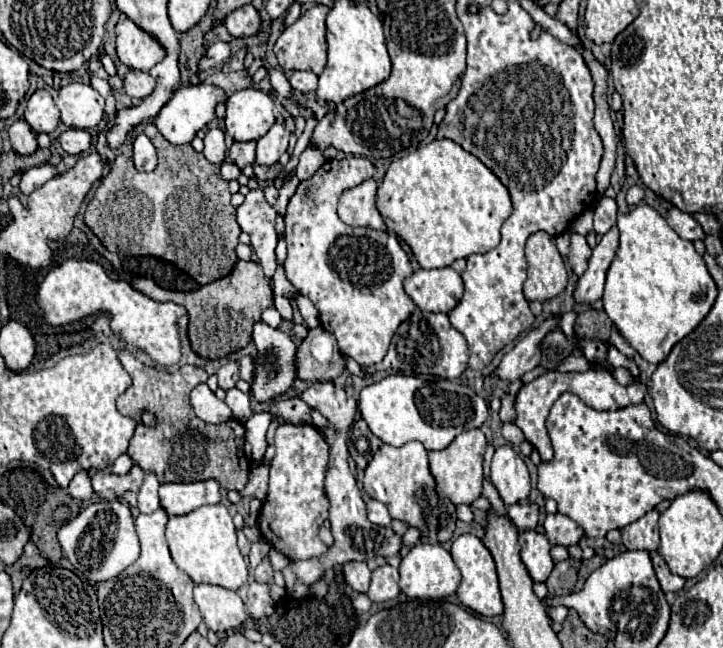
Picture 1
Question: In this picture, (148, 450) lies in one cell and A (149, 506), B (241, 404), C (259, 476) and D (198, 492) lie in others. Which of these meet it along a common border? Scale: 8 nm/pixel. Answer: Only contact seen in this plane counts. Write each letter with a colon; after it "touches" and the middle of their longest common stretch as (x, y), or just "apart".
A: touches (156, 477)
B: touches (238, 421)
C: touches (246, 481)
D: touches (194, 481)

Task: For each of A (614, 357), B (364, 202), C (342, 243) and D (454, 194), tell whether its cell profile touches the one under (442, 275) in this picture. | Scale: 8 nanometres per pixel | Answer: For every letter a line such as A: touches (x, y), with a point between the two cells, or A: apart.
A: apart
B: apart
C: touches (405, 290)
D: touches (433, 268)

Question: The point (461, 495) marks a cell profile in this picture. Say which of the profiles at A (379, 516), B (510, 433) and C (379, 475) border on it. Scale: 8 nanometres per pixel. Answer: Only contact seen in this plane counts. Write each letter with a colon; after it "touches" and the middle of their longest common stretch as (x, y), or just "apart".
A: apart
B: apart
C: touches (436, 483)

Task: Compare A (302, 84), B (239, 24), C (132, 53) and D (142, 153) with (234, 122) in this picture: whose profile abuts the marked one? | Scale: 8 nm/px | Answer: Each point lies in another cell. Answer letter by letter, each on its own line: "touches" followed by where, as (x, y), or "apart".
A: apart
B: apart
C: apart
D: apart

